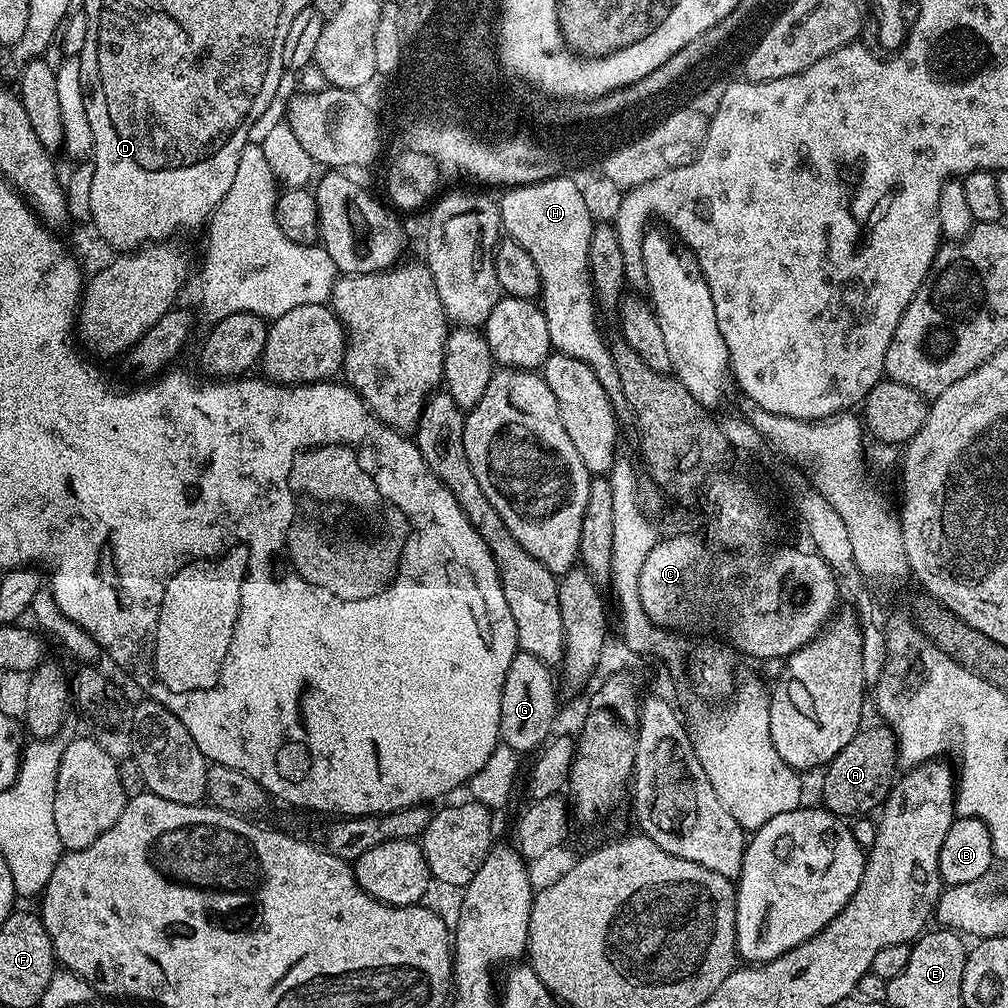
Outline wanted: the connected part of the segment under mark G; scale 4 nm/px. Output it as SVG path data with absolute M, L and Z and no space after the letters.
M517 651L516 657L514 658L514 662L510 664L510 670L506 672L506 682L502 688L502 714L500 715L500 739L502 744L506 747L510 747L513 751L519 754L525 754L525 752L529 752L529 754L535 753L537 750L544 747L545 744L548 743L550 737L553 735L554 729L552 727L556 724L556 688L558 692L558 684L552 681L552 672L553 669L549 667L547 664L543 664L538 658L534 658L534 654L530 654L529 652Z

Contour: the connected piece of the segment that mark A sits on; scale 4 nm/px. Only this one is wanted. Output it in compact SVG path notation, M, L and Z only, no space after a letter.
M887 726L879 727L865 727L826 766L822 804L836 816L860 818L875 813L892 790L898 776L896 735Z

